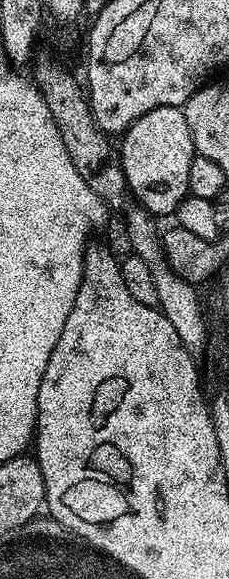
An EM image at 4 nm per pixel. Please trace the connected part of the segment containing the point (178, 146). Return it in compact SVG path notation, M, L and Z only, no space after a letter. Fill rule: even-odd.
M162 105L137 119L122 134L123 146L118 146L117 157L123 163L127 187L132 198L135 197L140 206L156 218L162 219L166 213L174 214L179 204L189 195L189 167L195 158L195 144L189 135L189 123L185 123L185 115L178 105Z

